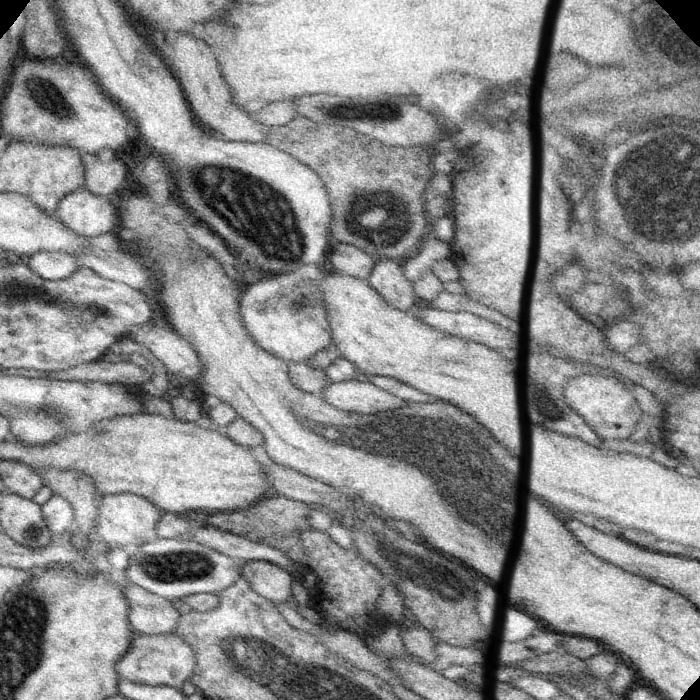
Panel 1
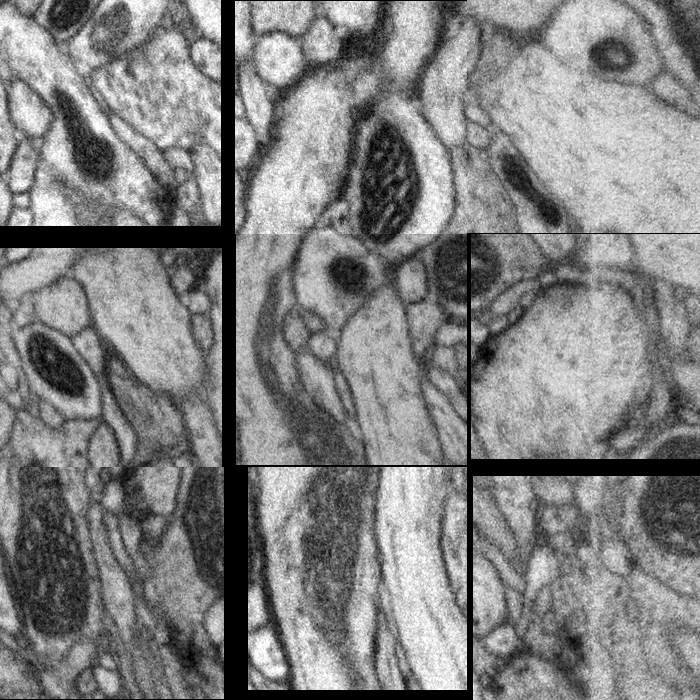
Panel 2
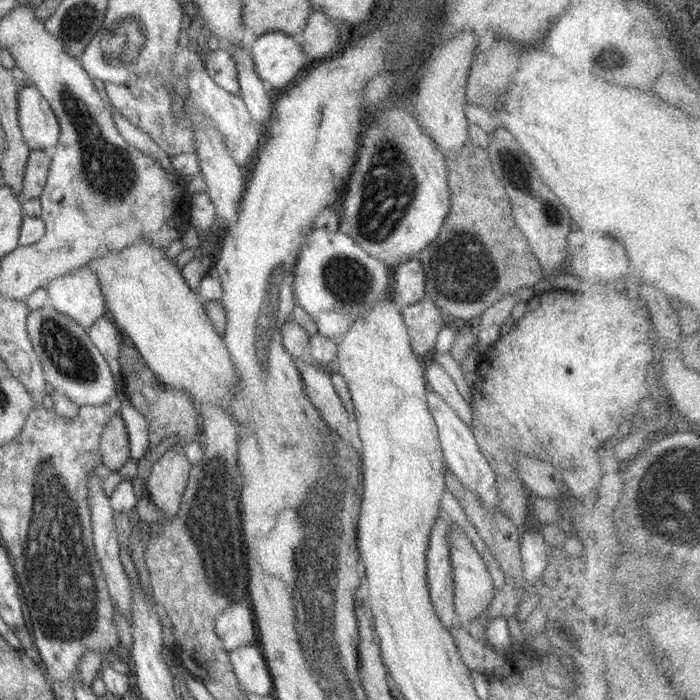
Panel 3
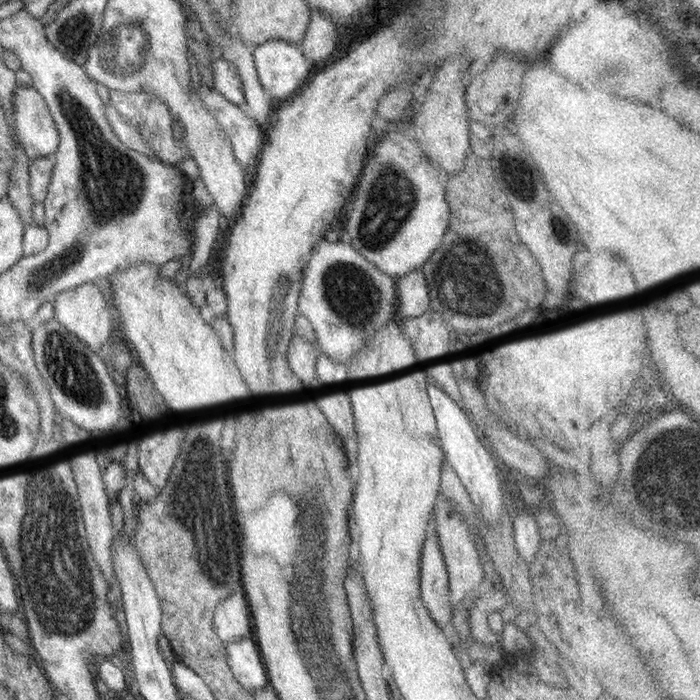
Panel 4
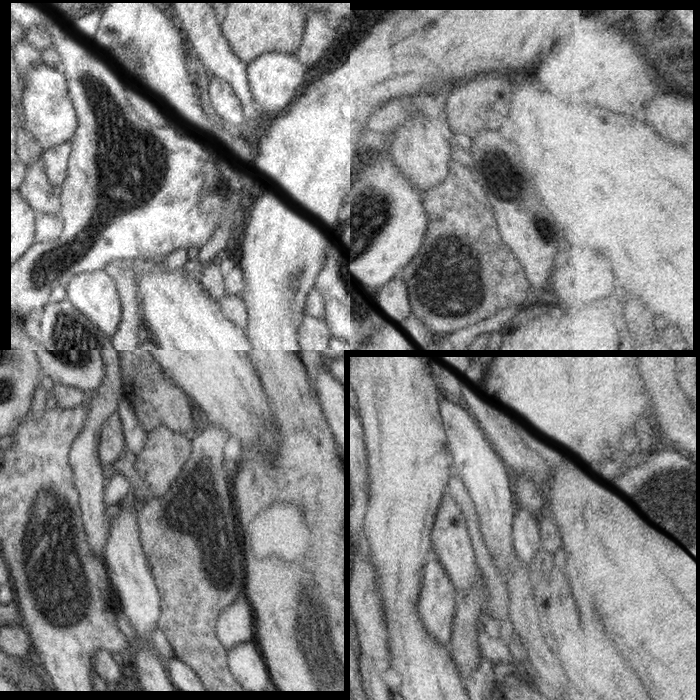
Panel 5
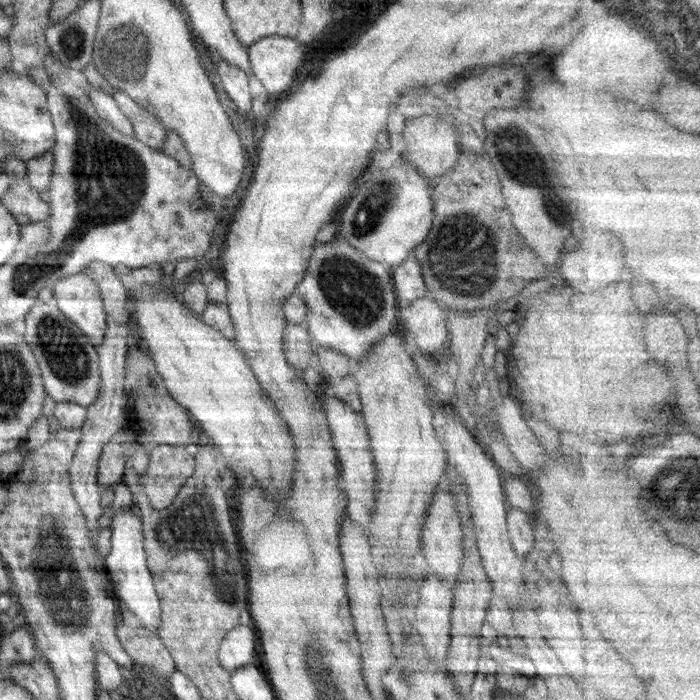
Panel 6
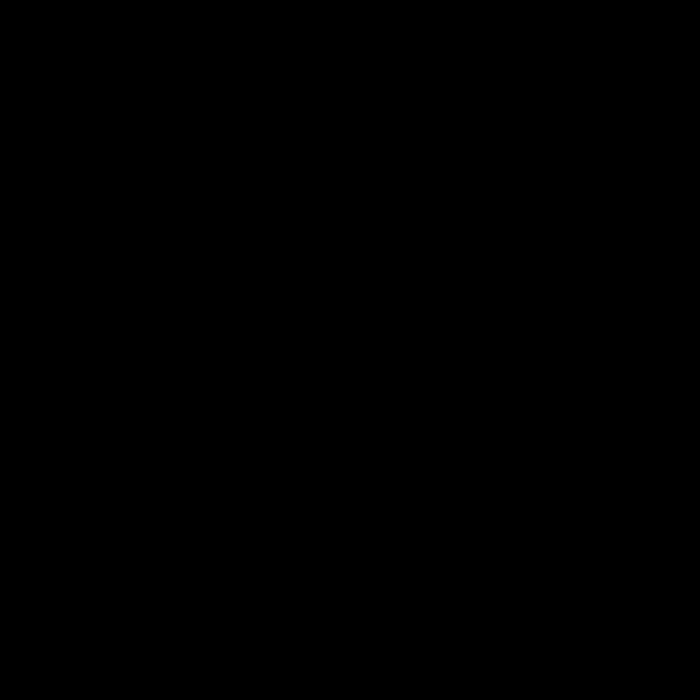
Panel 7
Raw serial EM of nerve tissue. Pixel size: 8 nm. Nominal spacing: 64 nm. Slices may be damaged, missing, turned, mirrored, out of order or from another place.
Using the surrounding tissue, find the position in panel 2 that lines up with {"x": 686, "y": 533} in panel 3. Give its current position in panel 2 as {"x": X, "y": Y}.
{"x": 692, "y": 542}

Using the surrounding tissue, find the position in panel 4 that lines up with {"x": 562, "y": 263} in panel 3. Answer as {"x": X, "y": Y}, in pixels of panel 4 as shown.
{"x": 569, "y": 283}

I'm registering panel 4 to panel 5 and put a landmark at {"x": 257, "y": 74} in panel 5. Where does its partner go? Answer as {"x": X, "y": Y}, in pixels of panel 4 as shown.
{"x": 263, "y": 62}

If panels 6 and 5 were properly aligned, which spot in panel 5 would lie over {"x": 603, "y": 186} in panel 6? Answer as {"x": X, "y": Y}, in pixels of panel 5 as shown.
{"x": 591, "y": 202}

